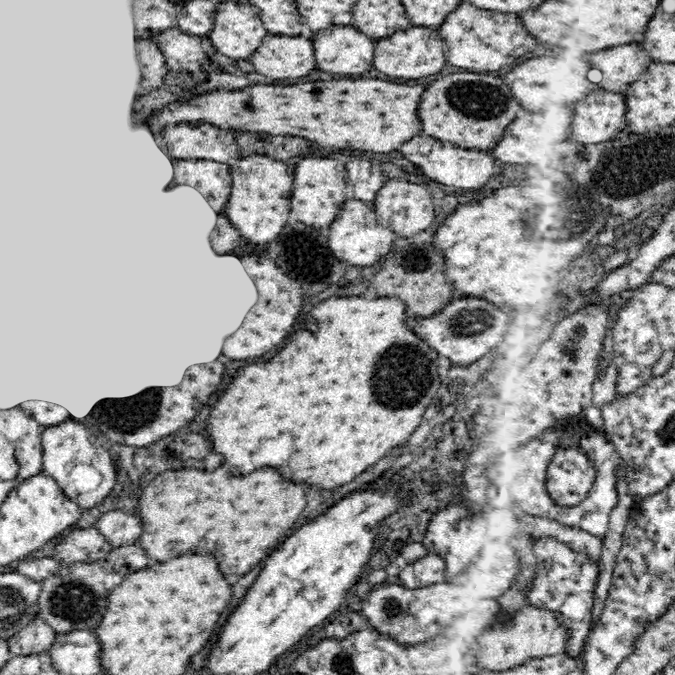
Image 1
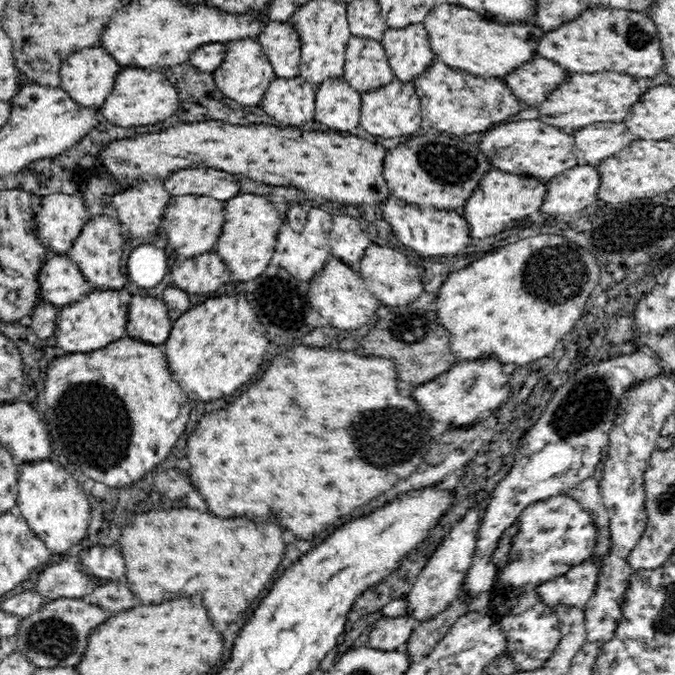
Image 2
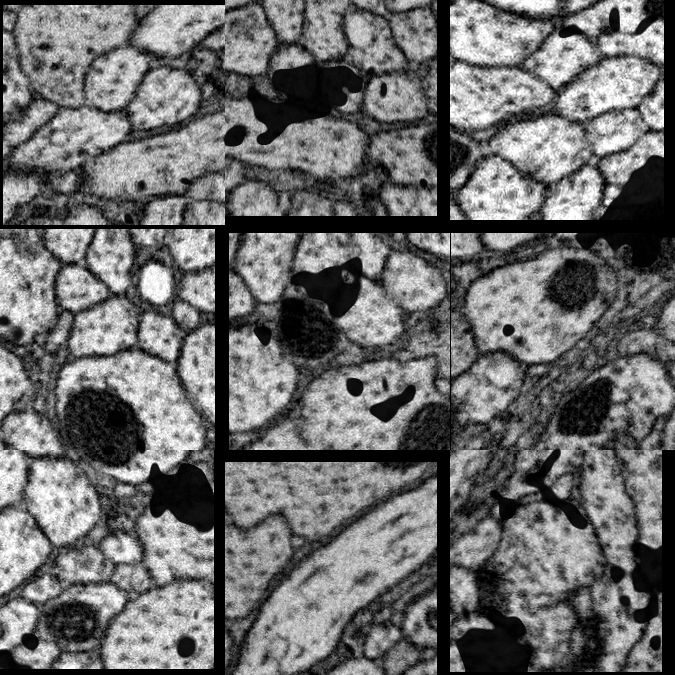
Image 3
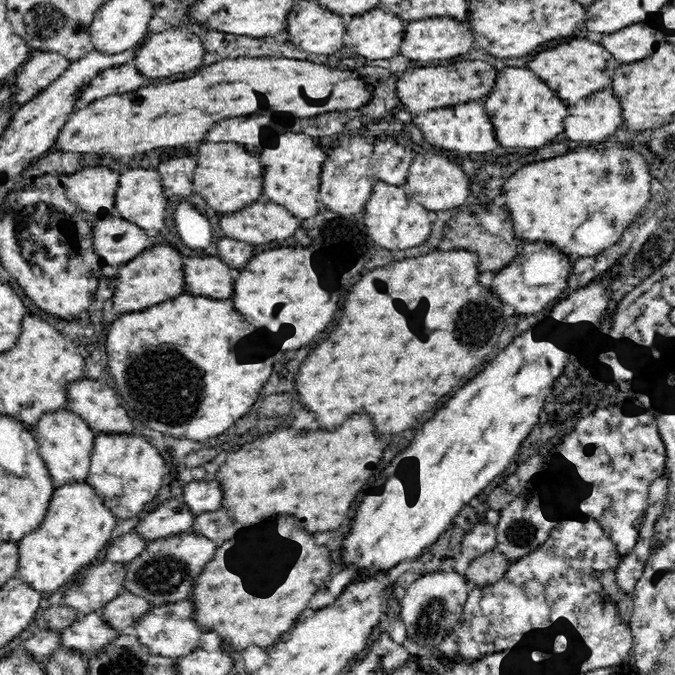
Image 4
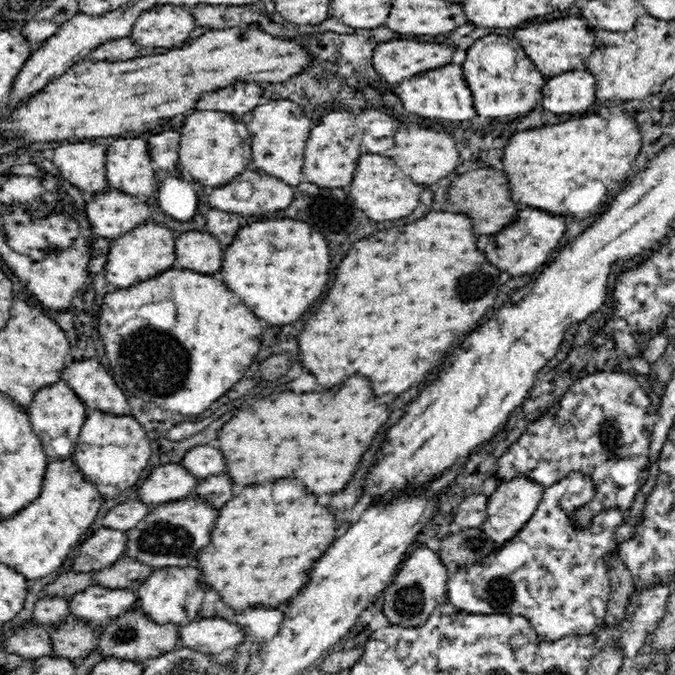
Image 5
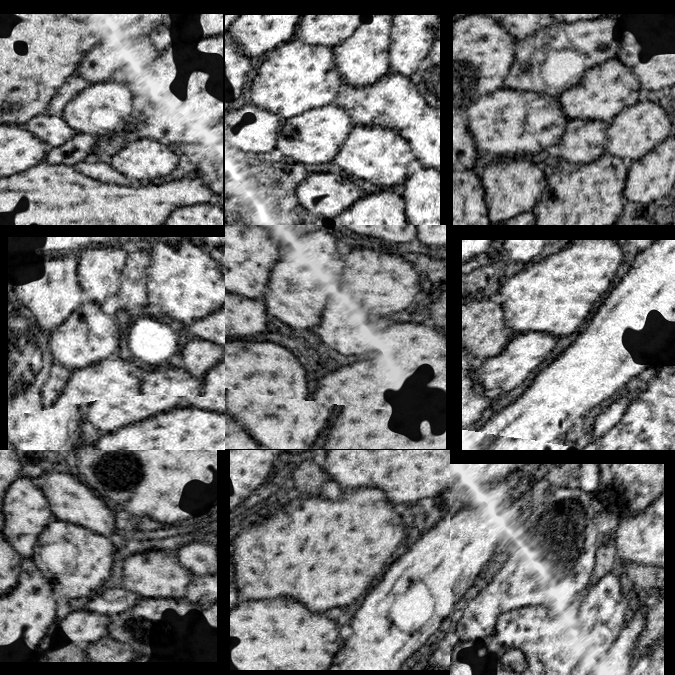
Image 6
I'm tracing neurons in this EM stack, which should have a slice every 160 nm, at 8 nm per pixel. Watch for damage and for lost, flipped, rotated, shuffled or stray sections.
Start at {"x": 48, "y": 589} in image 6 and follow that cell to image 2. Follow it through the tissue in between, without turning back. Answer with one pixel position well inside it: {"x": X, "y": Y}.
{"x": 4, "y": 553}

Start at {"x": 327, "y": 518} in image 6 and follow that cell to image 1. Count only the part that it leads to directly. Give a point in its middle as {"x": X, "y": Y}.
{"x": 240, "y": 520}

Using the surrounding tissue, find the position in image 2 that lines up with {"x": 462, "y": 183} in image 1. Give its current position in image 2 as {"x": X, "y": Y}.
{"x": 445, "y": 249}

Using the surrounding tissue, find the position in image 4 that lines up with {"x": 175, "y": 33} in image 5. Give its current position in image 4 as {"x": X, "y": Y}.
{"x": 192, "y": 63}

